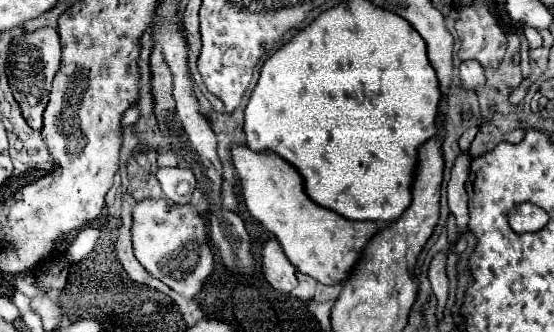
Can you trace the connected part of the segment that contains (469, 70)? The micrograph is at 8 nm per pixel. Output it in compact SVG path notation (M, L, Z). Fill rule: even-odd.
M462 61L458 69L460 69L462 89L466 89L466 91L478 91L478 89L484 87L486 75L484 75L484 67L478 61Z

